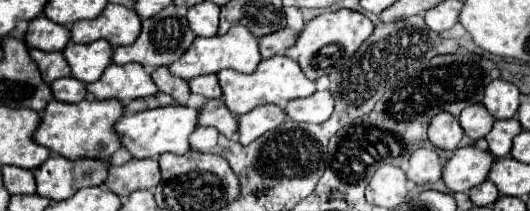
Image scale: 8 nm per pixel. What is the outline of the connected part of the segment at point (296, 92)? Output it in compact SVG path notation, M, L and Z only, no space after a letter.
M275 55L271 59L265 59L259 63L259 67L253 73L239 73L235 69L225 69L217 73L219 85L223 89L223 99L225 105L235 113L243 115L259 105L265 103L275 103L275 105L285 105L291 99L297 97L307 97L315 93L315 81L311 81L303 69L299 69L297 61L291 61L287 55Z

